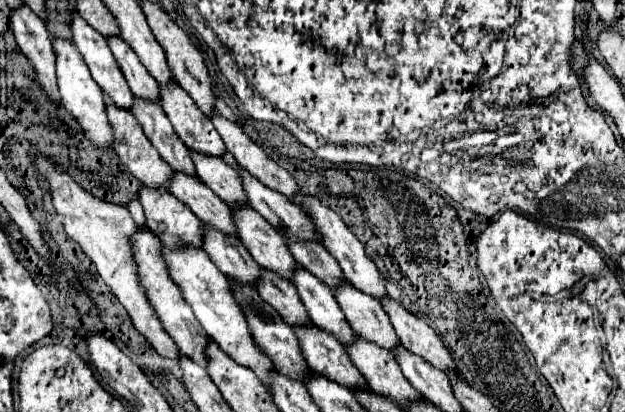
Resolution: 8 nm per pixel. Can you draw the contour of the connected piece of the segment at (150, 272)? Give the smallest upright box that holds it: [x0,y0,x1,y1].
[130,232,208,366]

